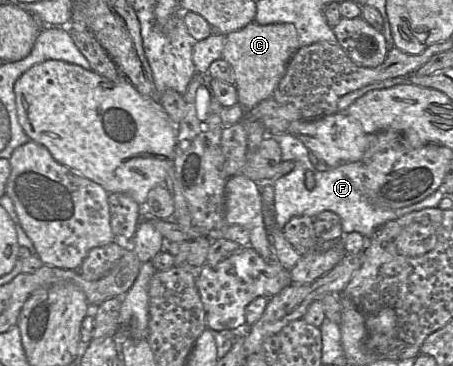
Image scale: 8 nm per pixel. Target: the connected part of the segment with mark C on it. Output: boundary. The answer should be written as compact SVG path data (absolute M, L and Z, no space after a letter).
M253 21L225 36L222 58L233 70L238 104L245 112L252 110L273 94L290 59L299 48L298 32L290 23L259 25Z

